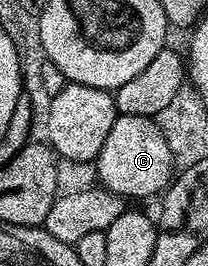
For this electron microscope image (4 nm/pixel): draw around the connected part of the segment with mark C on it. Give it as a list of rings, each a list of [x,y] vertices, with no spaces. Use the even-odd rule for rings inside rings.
[[[118,115],[103,139],[103,147],[96,159],[97,181],[109,192],[122,199],[153,197],[164,194],[175,176],[173,152],[163,139],[160,125],[152,117]]]

